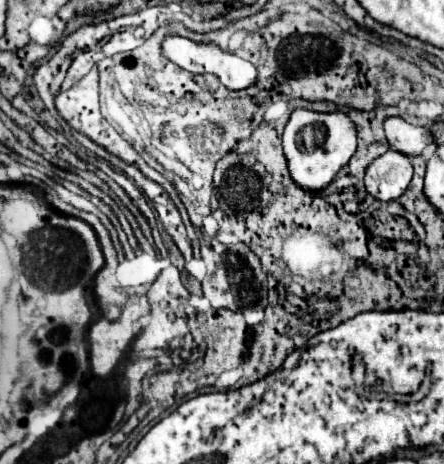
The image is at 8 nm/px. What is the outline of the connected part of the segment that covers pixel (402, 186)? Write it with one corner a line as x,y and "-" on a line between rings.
385,154
383,160
375,160
365,172
365,188
377,200
397,200
409,186
413,174
407,174
405,158

